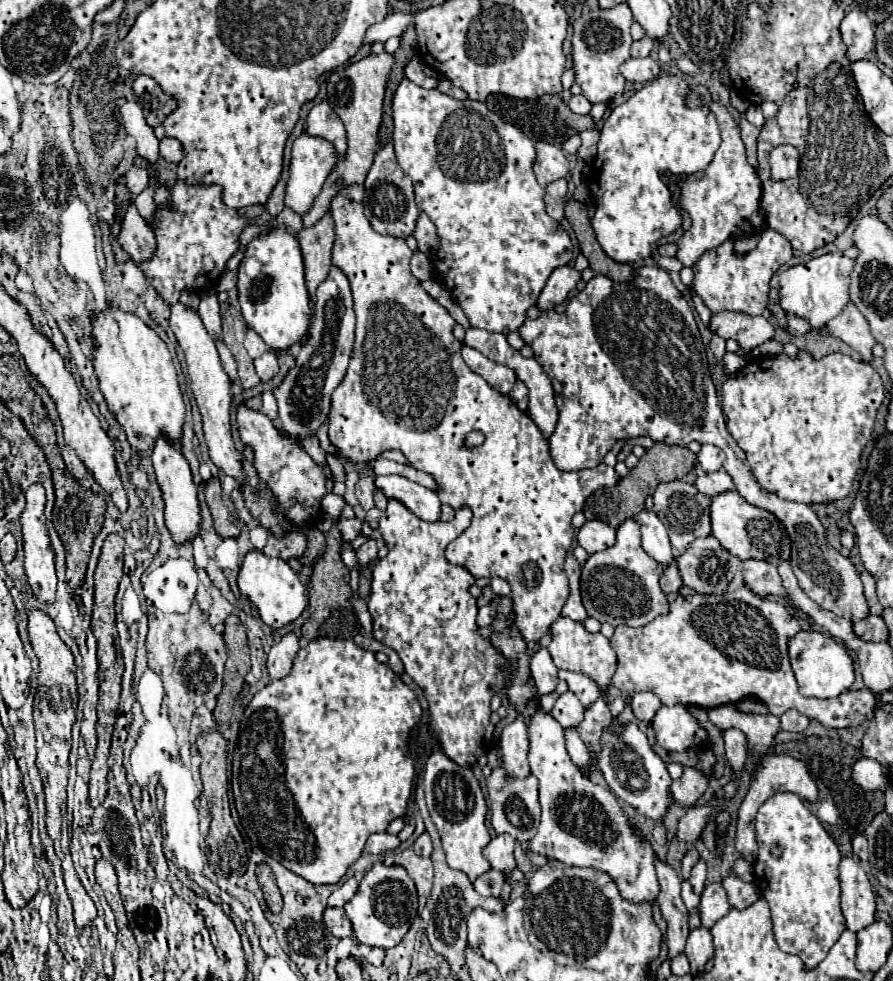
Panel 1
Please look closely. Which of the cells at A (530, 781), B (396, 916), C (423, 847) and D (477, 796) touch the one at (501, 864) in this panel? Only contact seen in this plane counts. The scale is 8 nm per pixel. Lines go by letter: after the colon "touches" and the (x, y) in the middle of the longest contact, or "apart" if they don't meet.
A: touches (509, 834)
B: apart
C: apart
D: touches (484, 855)

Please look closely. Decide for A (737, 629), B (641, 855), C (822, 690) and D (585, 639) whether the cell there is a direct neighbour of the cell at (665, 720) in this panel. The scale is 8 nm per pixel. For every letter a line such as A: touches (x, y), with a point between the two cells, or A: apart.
A: touches (674, 704)
B: apart
C: apart
D: apart

